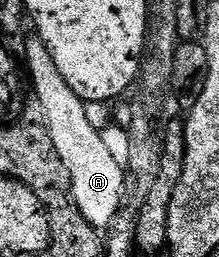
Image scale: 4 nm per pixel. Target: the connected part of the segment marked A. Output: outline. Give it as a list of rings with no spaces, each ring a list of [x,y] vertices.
[[[36,36],[30,38],[30,42],[25,46],[23,66],[27,74],[29,69],[29,74],[33,77],[32,93],[45,109],[45,127],[51,132],[51,140],[55,144],[55,152],[59,152],[59,160],[63,160],[63,165],[71,176],[73,199],[79,212],[83,212],[83,220],[87,220],[87,224],[94,226],[97,231],[104,231],[113,225],[117,213],[123,208],[121,197],[125,194],[125,170],[121,167],[120,160],[113,155],[112,148],[104,142],[102,132],[96,131],[87,120],[86,103],[82,102],[79,96],[75,96],[75,92],[71,92],[71,84],[67,84],[67,80],[59,76],[59,68],[55,68],[55,60],[51,60],[51,52],[47,52],[43,40]]]

